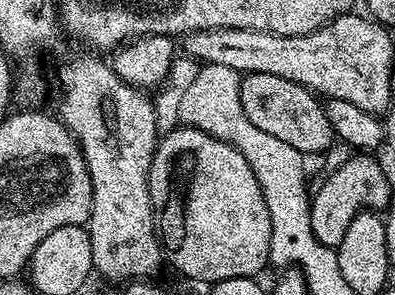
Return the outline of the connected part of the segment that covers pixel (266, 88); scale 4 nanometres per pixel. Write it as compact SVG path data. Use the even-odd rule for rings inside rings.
M249 72L240 81L240 97L246 118L250 118L258 130L294 146L294 150L305 154L324 152L331 146L332 140L337 139L336 132L330 126L330 118L326 118L324 113L321 97L298 82L290 82L290 78Z

